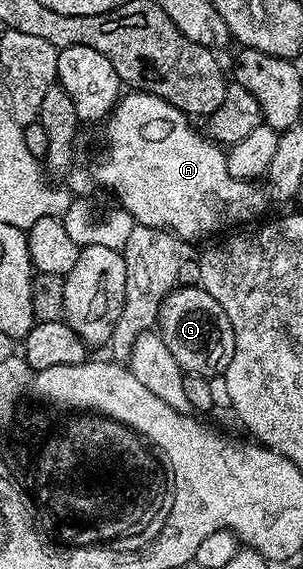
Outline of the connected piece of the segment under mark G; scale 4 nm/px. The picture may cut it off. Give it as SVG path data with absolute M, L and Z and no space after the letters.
M180 284L168 294L160 308L157 329L184 374L196 373L210 379L227 372L235 350L233 323L229 323L225 307L198 284Z

